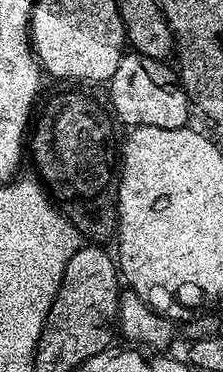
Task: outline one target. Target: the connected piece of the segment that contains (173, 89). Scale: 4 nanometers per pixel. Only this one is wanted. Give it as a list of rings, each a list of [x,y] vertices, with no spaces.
[[[126,52],[119,67],[115,67],[115,75],[107,82],[107,89],[107,100],[122,126],[184,129],[190,124],[191,102],[181,85],[178,70],[172,64],[156,61],[142,53]]]

